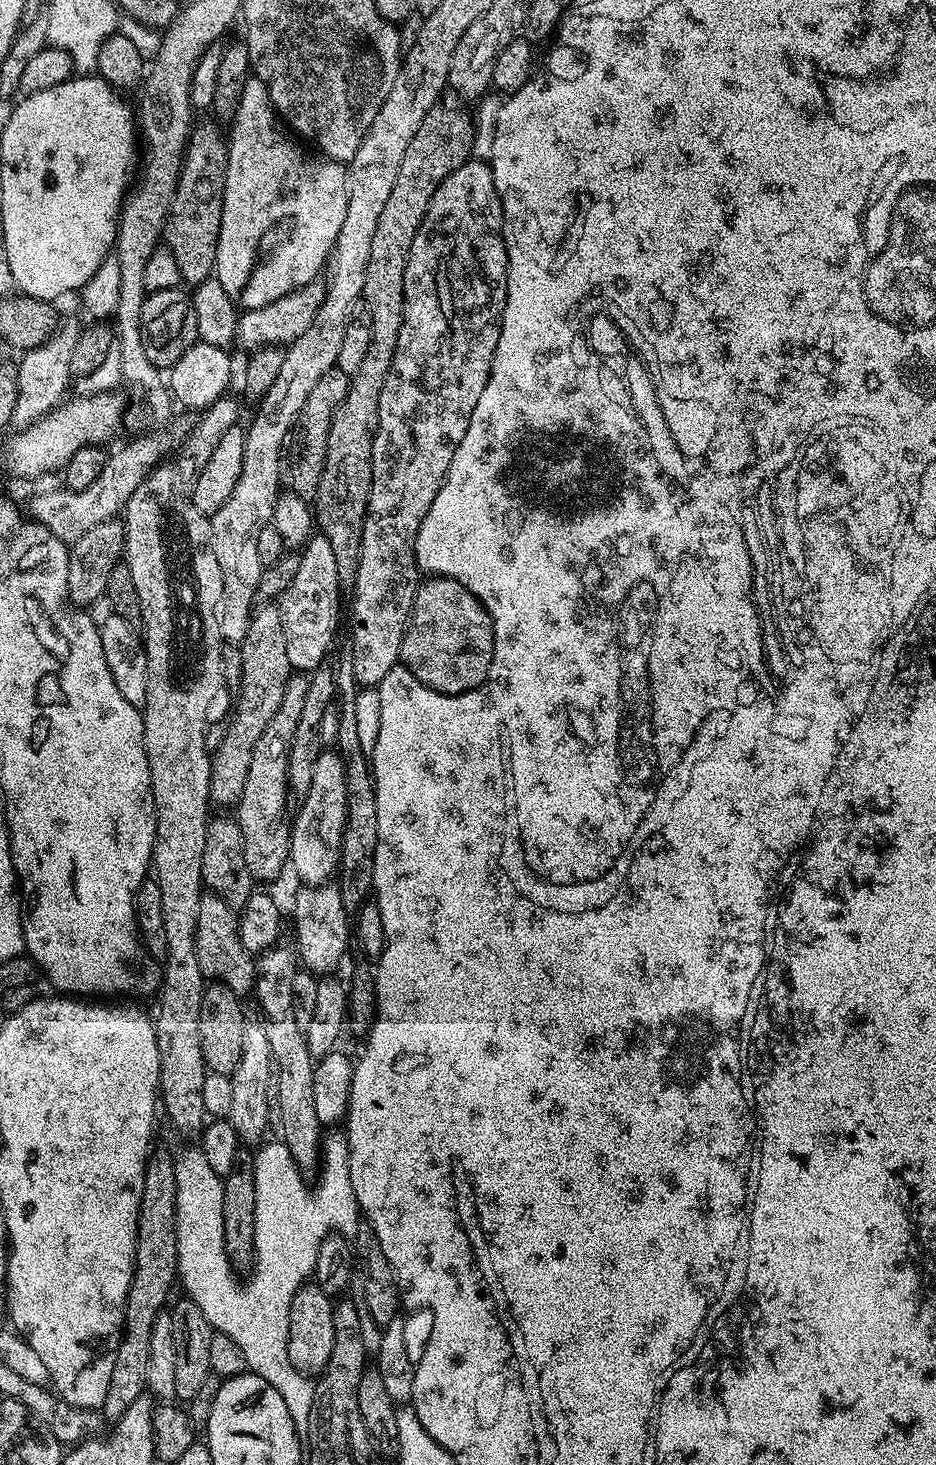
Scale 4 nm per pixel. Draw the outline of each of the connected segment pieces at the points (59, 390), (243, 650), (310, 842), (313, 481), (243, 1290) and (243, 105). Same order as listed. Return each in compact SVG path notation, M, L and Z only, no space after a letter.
M61 319L49 340L42 342L37 348L27 349L21 355L24 357L21 358L20 365L15 365L14 368L18 382L18 398L14 402L11 421L17 429L26 428L40 420L65 399L64 391L68 388L68 380L73 379L70 354L74 351L74 342L78 342L81 331L82 324L78 321Z
M268 602L257 607L246 630L246 638L239 645L240 697L236 700L233 724L227 725L220 745L211 753L212 777L210 778L211 803L240 803L240 795L246 786L246 774L250 774L250 758L262 730L270 726L278 706L282 706L282 694L286 694L286 682L293 675L290 658L286 658L286 634L282 631L282 614L275 603Z
M321 751L318 762L314 762L314 778L310 778L310 790L299 803L300 810L297 814L295 811L292 822L289 863L302 880L301 883L309 887L320 887L321 884L327 883L339 869L341 834L344 832L348 818L344 757L339 751Z
M332 368L310 390L310 398L306 398L306 406L298 414L292 431L288 433L286 441L286 484L298 498L312 502L316 499L316 491L322 478L322 470L326 462L326 446L328 445L328 431L332 425L332 419L340 403L348 393L349 373L340 368Z
M343 1131L333 1136L325 1135L322 1140L322 1167L319 1169L320 1181L316 1184L316 1192L308 1189L305 1173L294 1162L290 1150L282 1142L265 1143L254 1156L254 1186L256 1187L256 1209L254 1210L254 1246L256 1254L254 1267L245 1284L240 1284L237 1273L228 1260L224 1245L224 1227L222 1226L222 1194L221 1177L210 1170L210 1162L200 1153L199 1147L192 1146L181 1156L175 1157L176 1169L176 1270L179 1287L184 1287L187 1299L193 1300L206 1314L206 1322L221 1336L230 1338L240 1350L242 1358L246 1358L246 1369L258 1378L266 1378L278 1394L282 1394L282 1402L286 1402L286 1410L290 1410L290 1418L294 1418L296 1432L301 1438L307 1437L310 1430L310 1410L314 1410L314 1394L316 1385L309 1377L290 1362L288 1353L288 1327L290 1326L290 1302L294 1294L315 1273L318 1246L339 1230L345 1237L357 1235L356 1195L350 1186L348 1173L348 1142Z
M254 74L249 75L246 86L242 86L242 98L230 128L232 133L229 131L226 136L226 186L214 278L231 300L247 310L266 306L319 277L316 275L323 264L325 267L329 263L338 230L342 230L346 218L348 170L339 160L330 160L320 154L311 156L295 144L297 141L282 127L268 87Z

